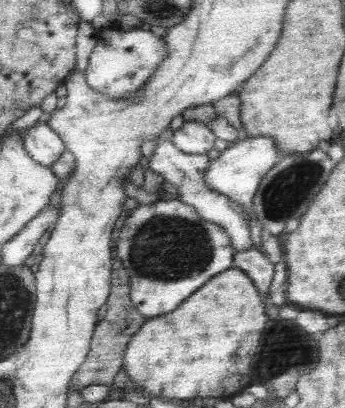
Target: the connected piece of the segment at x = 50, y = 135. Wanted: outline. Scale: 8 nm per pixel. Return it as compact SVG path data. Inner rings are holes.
M37 122L27 128L23 144L32 159L48 167L54 165L66 149L66 144L60 139L58 132L44 122Z

